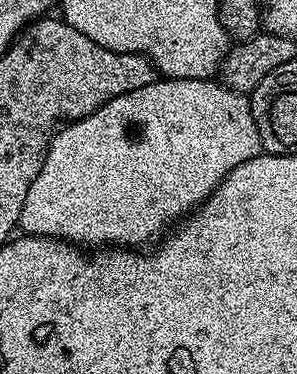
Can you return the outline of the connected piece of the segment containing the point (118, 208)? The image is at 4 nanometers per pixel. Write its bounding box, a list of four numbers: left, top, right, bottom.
[18,80,264,248]

